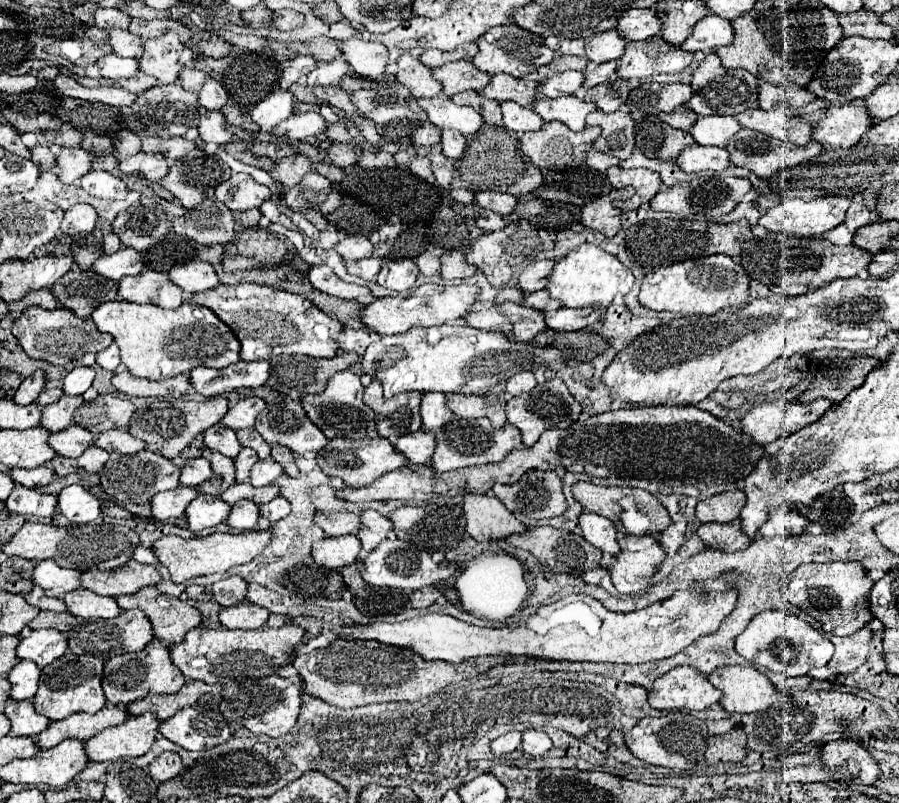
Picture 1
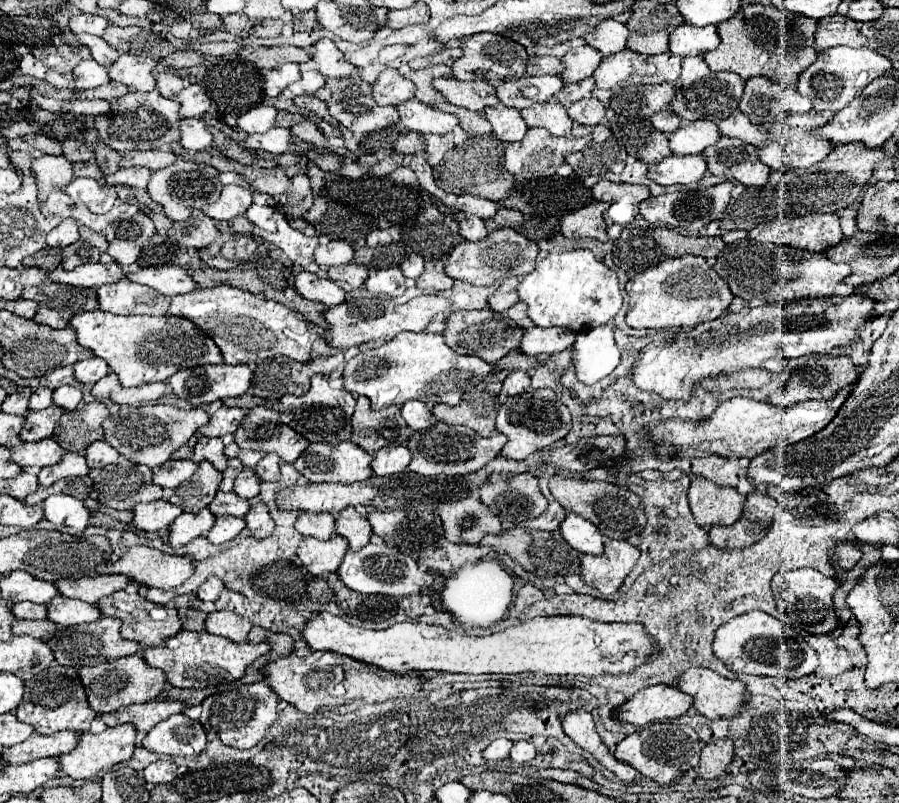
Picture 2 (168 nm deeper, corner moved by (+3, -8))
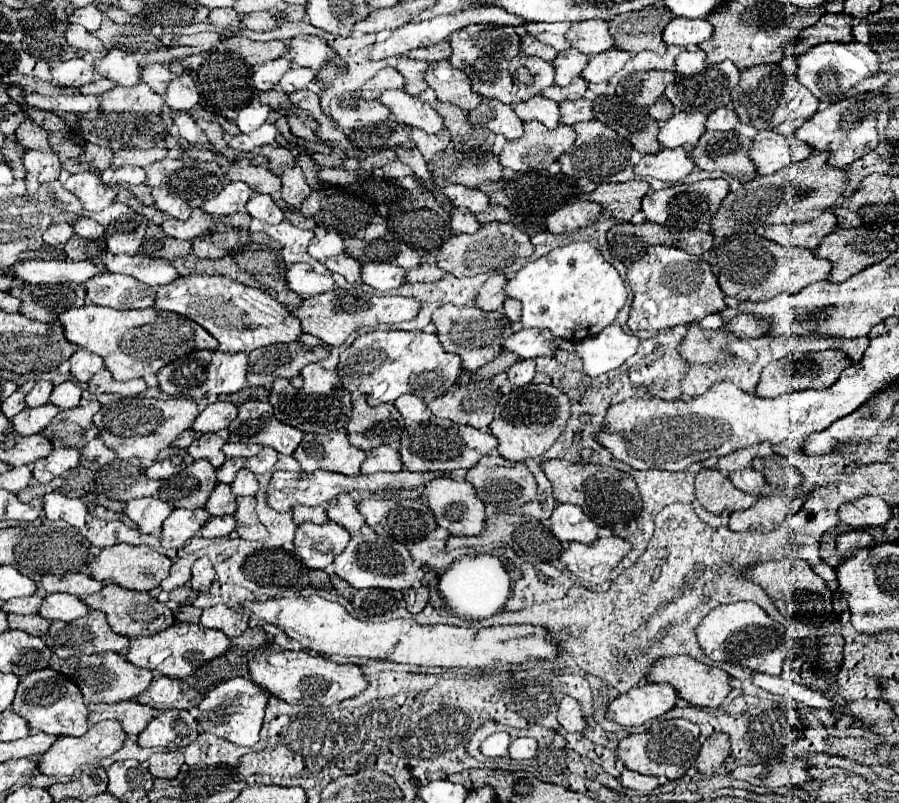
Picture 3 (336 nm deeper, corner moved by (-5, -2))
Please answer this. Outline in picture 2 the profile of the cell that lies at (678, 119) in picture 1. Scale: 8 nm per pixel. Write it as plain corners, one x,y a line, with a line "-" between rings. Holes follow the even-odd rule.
670,108
660,110
660,112
652,114
652,118
650,118
650,120
652,120
652,126
654,126
656,130
664,132
664,134
674,132
674,130
676,130
676,126
680,124
680,118
678,118

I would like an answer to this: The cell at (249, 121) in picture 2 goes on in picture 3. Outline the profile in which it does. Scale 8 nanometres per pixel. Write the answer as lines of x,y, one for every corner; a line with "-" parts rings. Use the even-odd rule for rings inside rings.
252,102
250,106
242,108
238,112
238,118
236,118
236,124
242,132
254,132
256,128
260,128
266,120
268,120
268,114
270,114
272,108
268,108
266,104
260,104
260,102

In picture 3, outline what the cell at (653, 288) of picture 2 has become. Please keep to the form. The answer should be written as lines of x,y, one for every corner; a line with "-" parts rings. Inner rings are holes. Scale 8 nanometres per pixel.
654,246
640,260
636,260
626,280
634,292
634,302
628,316
628,328
636,330
666,330
676,324
700,322
706,314
722,312
726,308
726,294
718,278
712,274
710,264
700,256
692,256
682,248

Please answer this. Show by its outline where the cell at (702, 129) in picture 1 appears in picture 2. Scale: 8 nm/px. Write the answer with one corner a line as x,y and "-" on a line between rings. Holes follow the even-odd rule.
712,120
682,122
678,130
668,134
672,154
702,154
702,150
720,138

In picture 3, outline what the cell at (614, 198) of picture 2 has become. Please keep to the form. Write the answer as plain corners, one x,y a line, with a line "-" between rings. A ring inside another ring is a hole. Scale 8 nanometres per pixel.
644,180
634,182
608,182
600,184
590,200
602,204
604,212
618,222
630,222
630,218
642,208
642,198
648,194
650,184

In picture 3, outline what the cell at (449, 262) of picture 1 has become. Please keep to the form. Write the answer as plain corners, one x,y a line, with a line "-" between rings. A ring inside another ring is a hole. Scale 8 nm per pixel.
424,252
422,254
422,262
408,270
406,274
406,280
408,282
440,282
444,278
446,272
442,272
438,266
436,266
436,256
430,254
430,252

